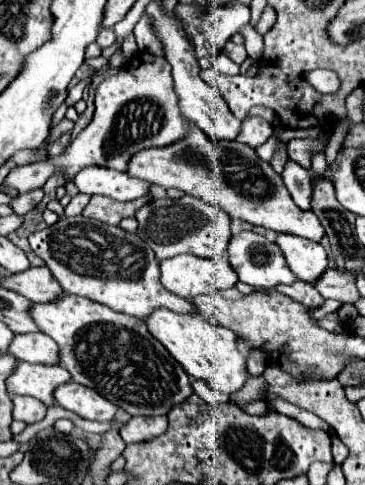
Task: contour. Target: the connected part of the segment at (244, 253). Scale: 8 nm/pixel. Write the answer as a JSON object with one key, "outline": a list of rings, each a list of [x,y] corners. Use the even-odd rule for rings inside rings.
{"outline":[[[241,231],[239,235],[235,235],[229,241],[227,257],[229,257],[229,265],[237,273],[239,281],[251,285],[255,291],[269,291],[269,289],[275,289],[277,285],[295,283],[295,279],[297,279],[289,271],[285,257],[283,257],[283,251],[275,243],[267,241],[263,235],[257,235],[257,233],[251,233],[251,231]]]}

